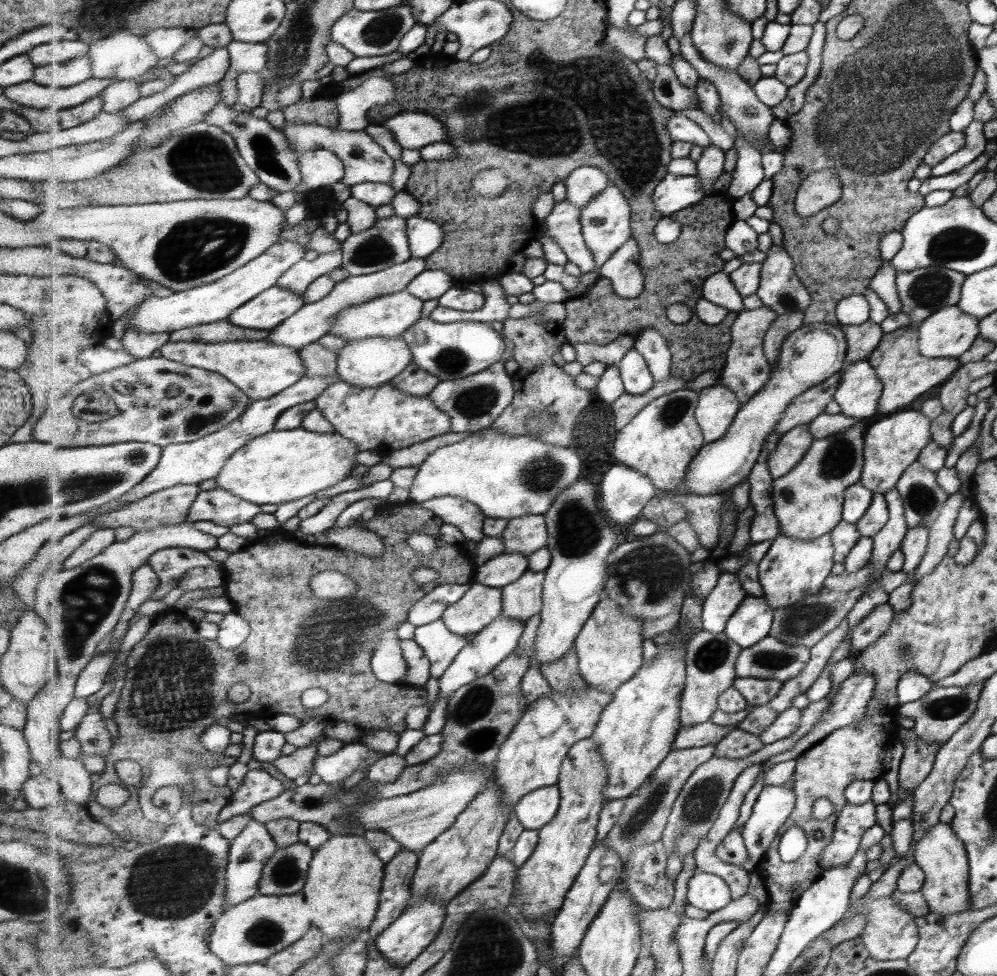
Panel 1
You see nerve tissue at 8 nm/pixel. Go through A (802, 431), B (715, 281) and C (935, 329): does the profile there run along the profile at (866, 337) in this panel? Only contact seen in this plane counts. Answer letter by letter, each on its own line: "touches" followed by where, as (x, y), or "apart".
A: apart
B: apart
C: apart

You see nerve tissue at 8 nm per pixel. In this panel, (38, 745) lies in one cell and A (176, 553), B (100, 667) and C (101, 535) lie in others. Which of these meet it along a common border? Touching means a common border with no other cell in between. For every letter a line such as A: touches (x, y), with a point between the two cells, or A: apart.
A: touches (174, 546)
B: touches (80, 673)
C: touches (88, 559)

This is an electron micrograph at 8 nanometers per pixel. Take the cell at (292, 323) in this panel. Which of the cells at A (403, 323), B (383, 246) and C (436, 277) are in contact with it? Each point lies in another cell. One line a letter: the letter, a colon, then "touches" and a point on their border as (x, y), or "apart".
A: touches (362, 303)
B: touches (381, 269)
C: touches (414, 277)

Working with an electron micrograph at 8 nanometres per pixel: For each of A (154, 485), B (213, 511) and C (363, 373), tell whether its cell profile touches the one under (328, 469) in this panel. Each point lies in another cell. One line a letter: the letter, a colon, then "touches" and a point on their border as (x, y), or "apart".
A: touches (240, 449)
B: touches (238, 496)
C: apart

